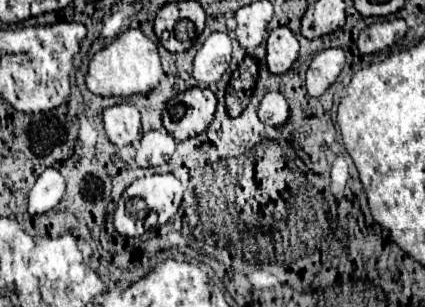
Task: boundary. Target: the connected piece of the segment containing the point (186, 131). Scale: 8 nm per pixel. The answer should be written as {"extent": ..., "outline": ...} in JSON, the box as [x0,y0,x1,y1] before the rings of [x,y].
{"extent":[168,88,216,140],"outline":[[[188,88],[186,92],[178,94],[178,102],[186,106],[186,114],[178,122],[168,122],[168,132],[176,140],[188,140],[202,134],[208,124],[212,122],[216,110],[216,96],[208,88]]]}

